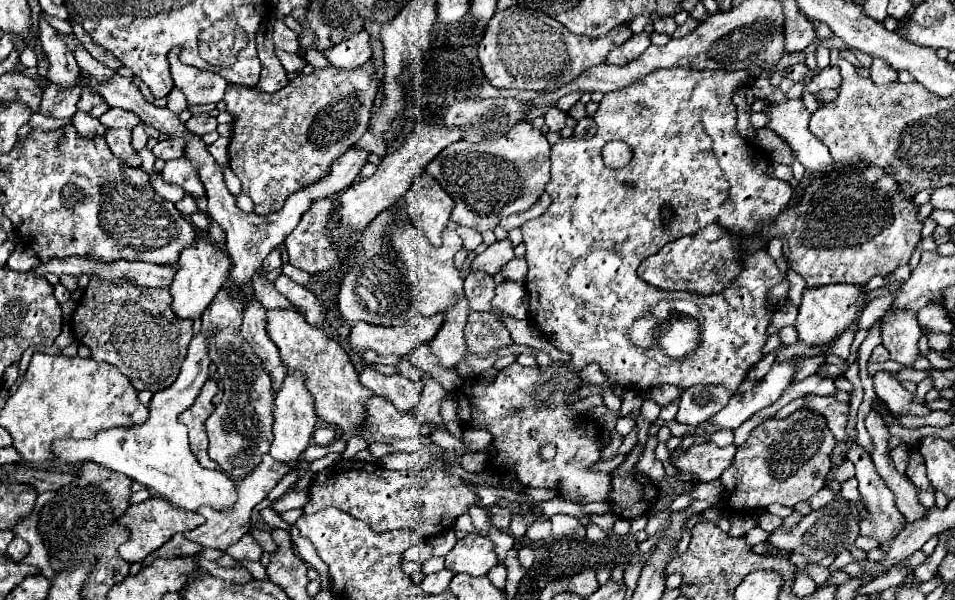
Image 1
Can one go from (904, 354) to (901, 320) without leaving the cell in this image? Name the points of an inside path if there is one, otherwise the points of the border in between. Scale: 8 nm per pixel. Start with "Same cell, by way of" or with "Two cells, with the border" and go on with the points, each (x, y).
Same cell, by way of (906, 352)

